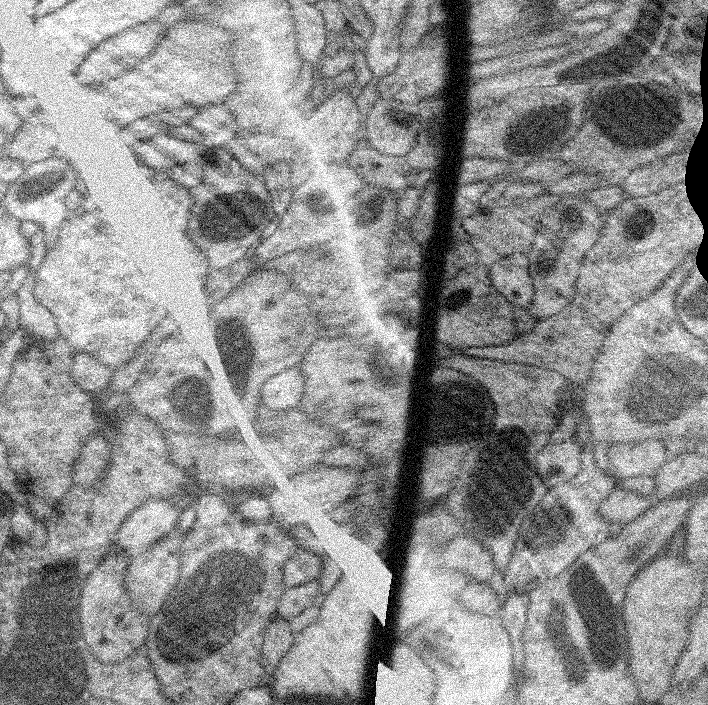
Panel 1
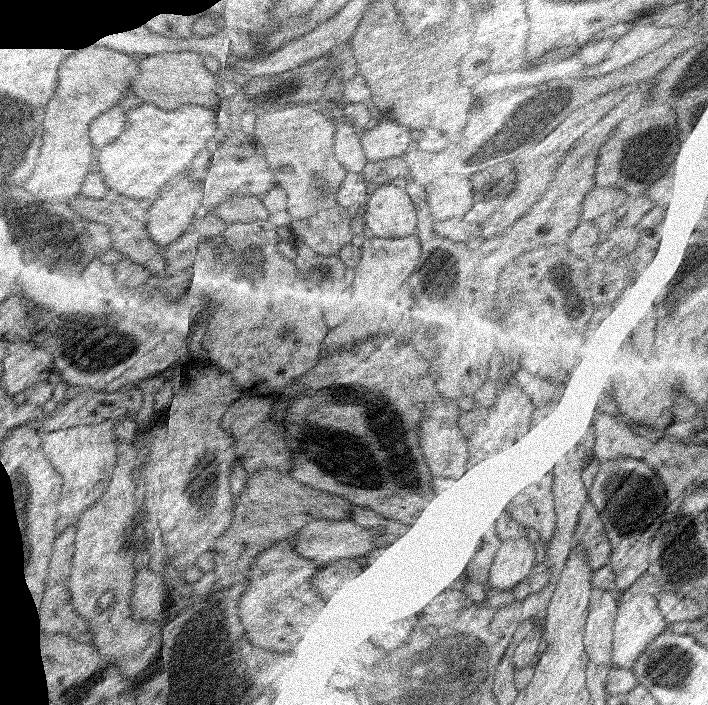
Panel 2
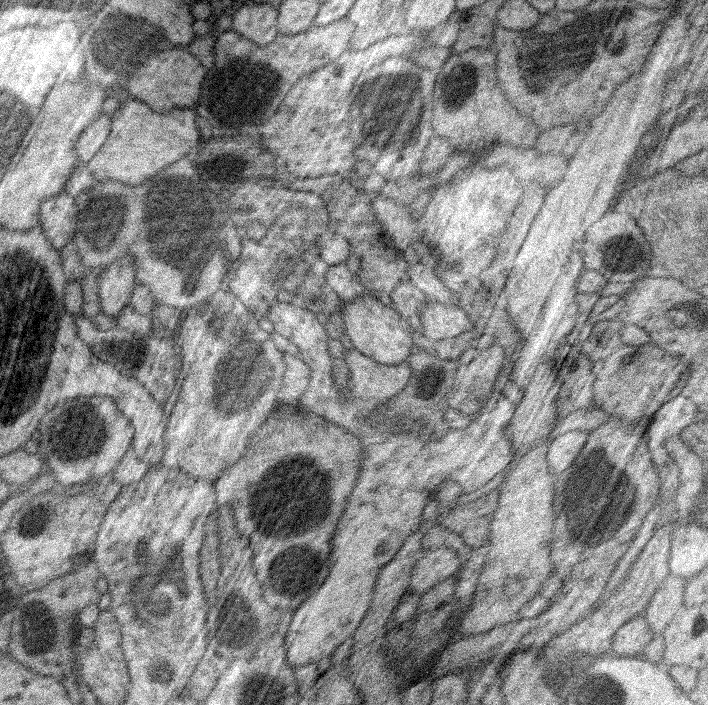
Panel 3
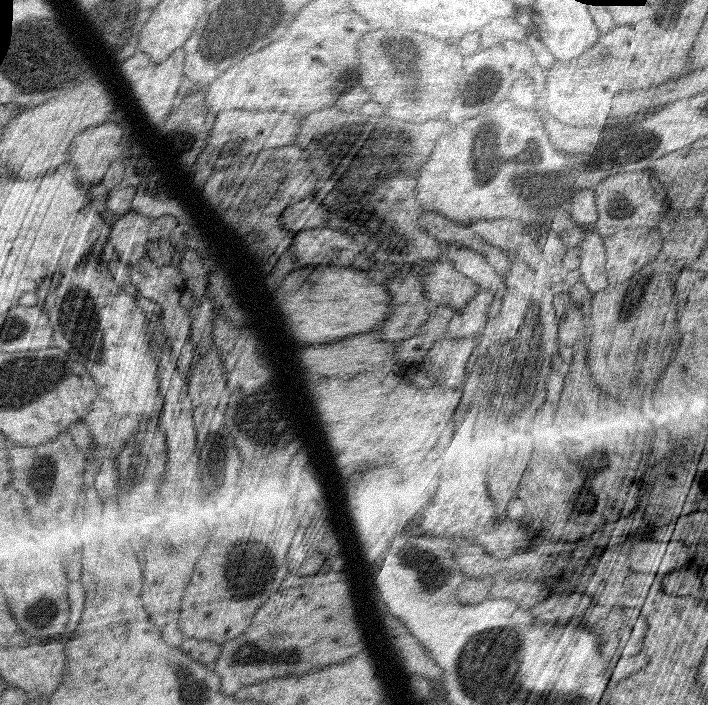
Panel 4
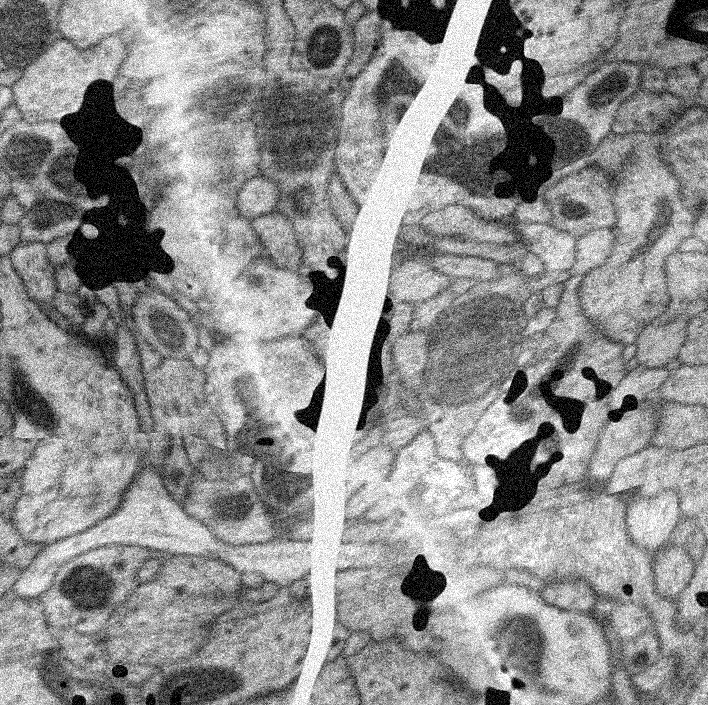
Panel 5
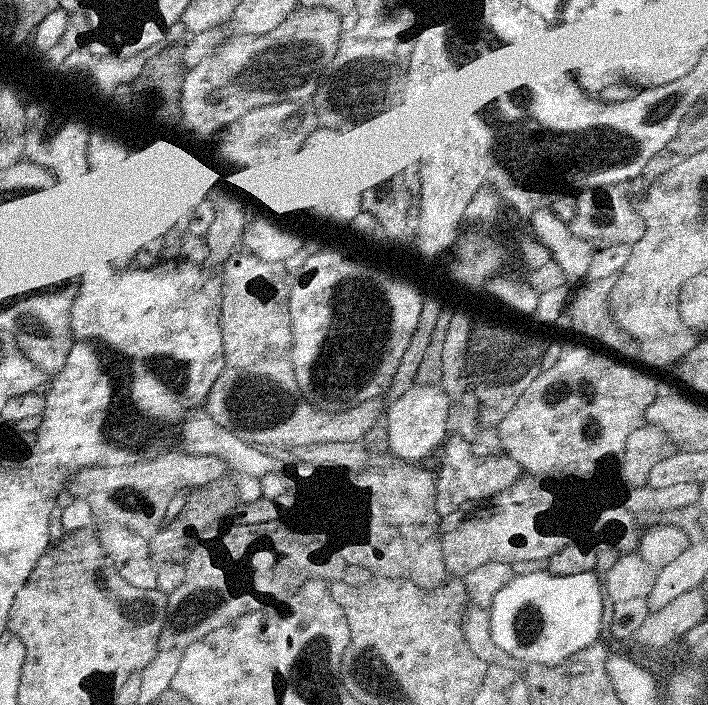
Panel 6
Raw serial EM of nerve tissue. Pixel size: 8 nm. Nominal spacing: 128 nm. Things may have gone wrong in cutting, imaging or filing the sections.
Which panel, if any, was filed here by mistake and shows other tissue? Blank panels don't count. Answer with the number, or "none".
none

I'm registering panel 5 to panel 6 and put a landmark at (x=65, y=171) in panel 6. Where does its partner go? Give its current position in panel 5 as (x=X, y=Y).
(x=8, y=318)

